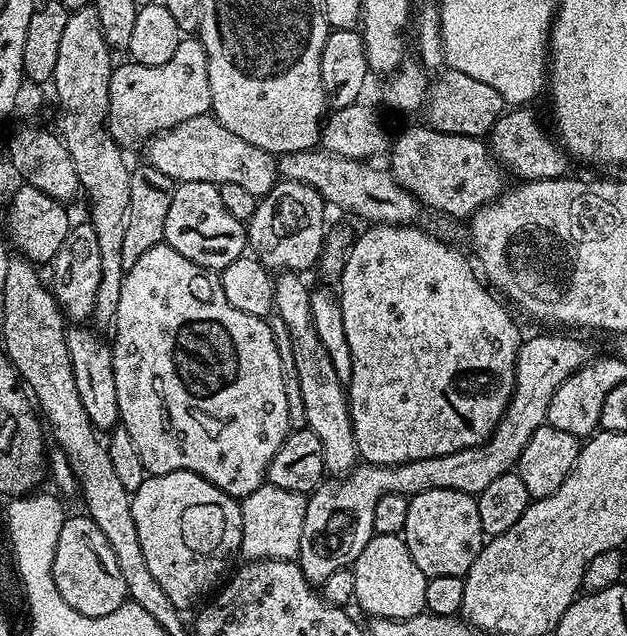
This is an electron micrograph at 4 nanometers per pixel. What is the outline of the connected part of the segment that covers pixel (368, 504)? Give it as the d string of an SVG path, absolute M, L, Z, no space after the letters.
M538 334L527 342L525 339L519 345L518 359L514 365L514 394L510 397L506 415L498 421L498 426L486 442L481 442L472 448L464 448L460 452L432 456L428 460L412 460L399 466L359 464L349 474L334 476L323 481L322 485L306 499L304 533L300 535L300 552L296 559L307 580L312 584L321 584L334 572L353 567L360 552L364 552L364 544L368 544L368 540L375 535L372 528L372 512L376 512L376 500L380 500L380 496L385 494L413 496L436 488L477 496L480 492L484 492L484 488L488 488L488 484L492 484L492 480L511 473L517 467L520 452L524 452L524 444L528 444L532 432L536 432L536 428L547 425L548 404L552 404L552 396L556 396L556 388L560 388L560 384L564 384L564 380L568 380L570 374L589 364L595 354L596 351L588 343L576 338L564 338L556 334Z

